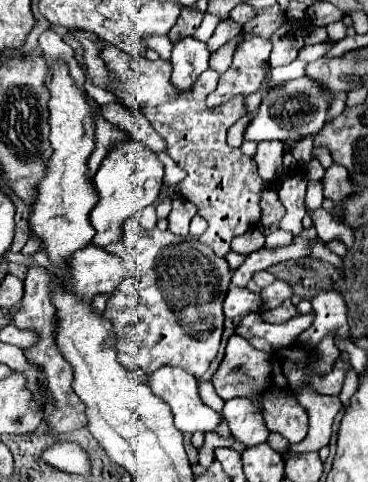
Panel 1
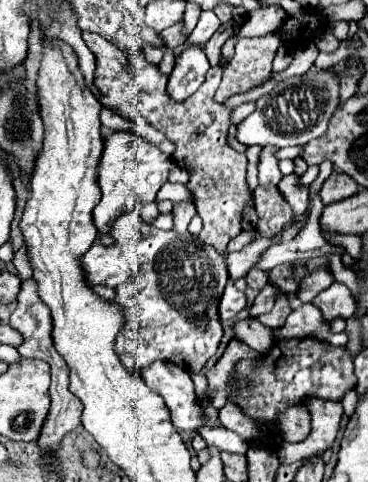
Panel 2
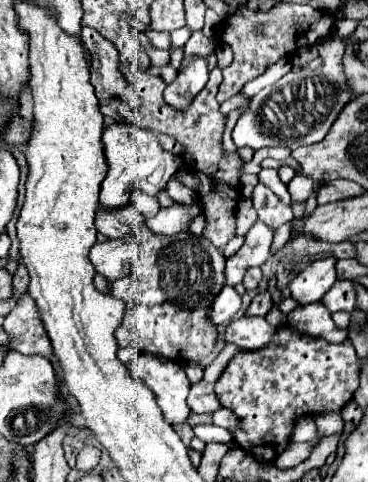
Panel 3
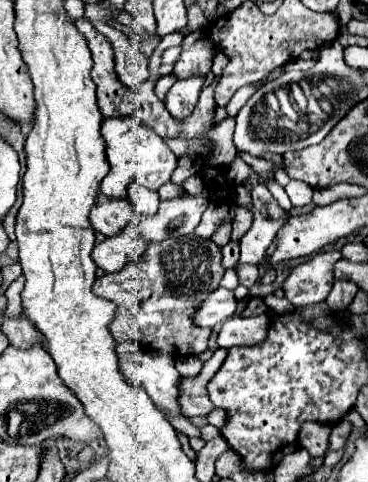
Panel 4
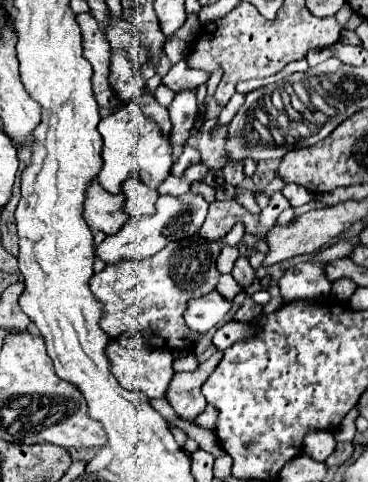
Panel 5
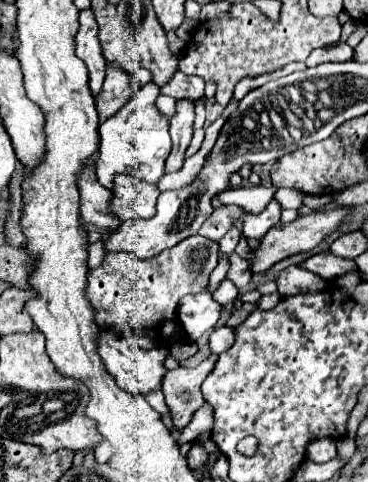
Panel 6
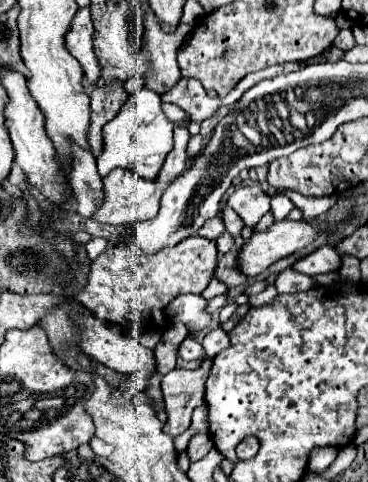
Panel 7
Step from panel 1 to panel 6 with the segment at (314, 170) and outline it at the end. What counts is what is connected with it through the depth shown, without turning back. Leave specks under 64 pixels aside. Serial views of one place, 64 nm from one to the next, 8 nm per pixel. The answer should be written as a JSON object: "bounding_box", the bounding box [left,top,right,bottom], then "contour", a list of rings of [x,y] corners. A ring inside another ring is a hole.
{"bounding_box":[274,188,304,210],"contour":[[[278,188],[274,194],[274,200],[280,204],[282,210],[296,209],[302,206],[302,198],[304,193],[292,188]]]}

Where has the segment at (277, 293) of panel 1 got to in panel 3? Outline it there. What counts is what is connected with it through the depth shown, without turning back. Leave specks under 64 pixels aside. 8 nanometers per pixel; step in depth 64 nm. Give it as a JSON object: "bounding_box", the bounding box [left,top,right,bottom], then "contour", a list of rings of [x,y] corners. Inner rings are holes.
{"bounding_box":[246,292,272,316],"contour":[[[260,292],[254,296],[252,304],[246,310],[246,316],[264,316],[272,308],[272,298],[268,292]]]}

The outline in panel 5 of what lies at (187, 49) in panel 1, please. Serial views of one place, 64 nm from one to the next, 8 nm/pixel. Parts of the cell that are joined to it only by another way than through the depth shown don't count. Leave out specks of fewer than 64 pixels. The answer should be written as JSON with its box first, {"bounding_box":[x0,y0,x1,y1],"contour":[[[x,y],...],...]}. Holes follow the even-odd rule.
{"bounding_box":[168,90,196,162],"contour":[[[182,90],[174,96],[174,102],[168,108],[172,130],[170,130],[170,142],[172,142],[172,160],[176,162],[182,154],[182,148],[186,140],[192,134],[194,120],[196,120],[196,92],[194,90]]]}

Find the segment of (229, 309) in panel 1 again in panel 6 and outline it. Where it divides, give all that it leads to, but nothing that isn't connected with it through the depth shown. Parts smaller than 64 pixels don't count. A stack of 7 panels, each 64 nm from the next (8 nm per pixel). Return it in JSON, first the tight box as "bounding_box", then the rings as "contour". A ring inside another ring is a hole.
{"bounding_box":[178,292,224,340],"contour":[[[202,292],[202,294],[194,294],[194,296],[184,296],[178,304],[178,320],[184,328],[184,332],[196,340],[198,336],[202,336],[206,330],[212,330],[220,318],[220,312],[224,308],[214,302],[212,294]]]}

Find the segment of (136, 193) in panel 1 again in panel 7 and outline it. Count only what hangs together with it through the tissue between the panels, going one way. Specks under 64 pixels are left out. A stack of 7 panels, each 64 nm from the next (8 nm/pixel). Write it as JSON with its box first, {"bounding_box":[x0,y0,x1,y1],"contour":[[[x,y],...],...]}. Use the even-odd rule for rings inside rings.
{"bounding_box":[96,88,174,180],"contour":[[[140,88],[130,94],[118,116],[104,126],[104,150],[96,158],[100,176],[106,176],[112,168],[130,168],[142,178],[154,180],[164,164],[166,154],[172,150],[172,130],[174,124],[162,112],[162,100],[156,92],[148,88]]]}

